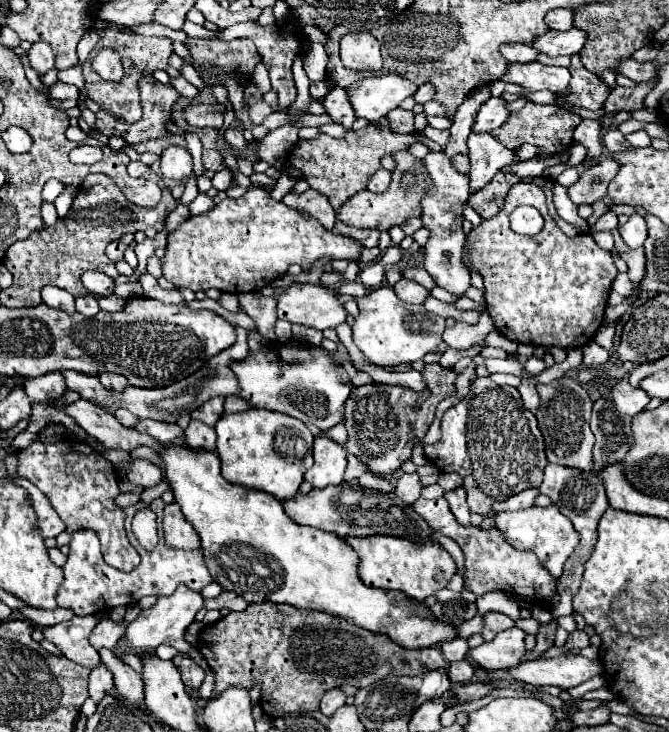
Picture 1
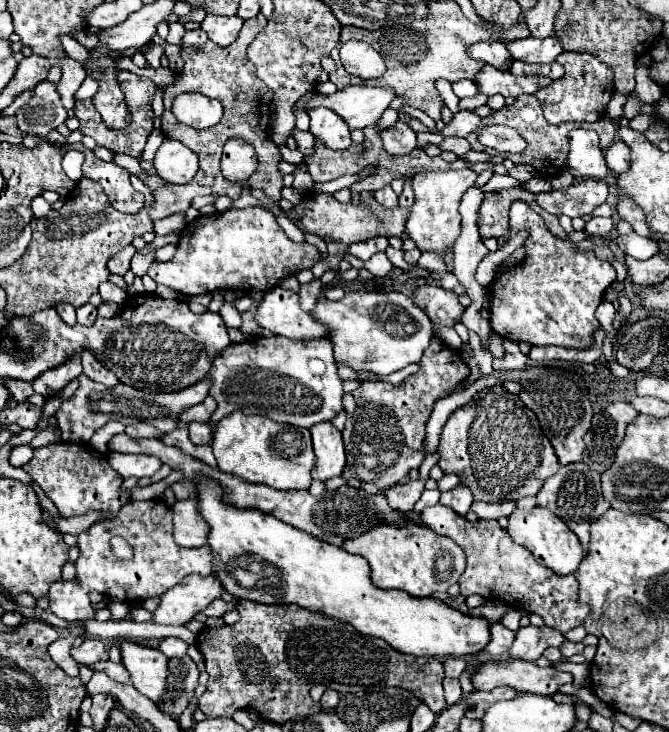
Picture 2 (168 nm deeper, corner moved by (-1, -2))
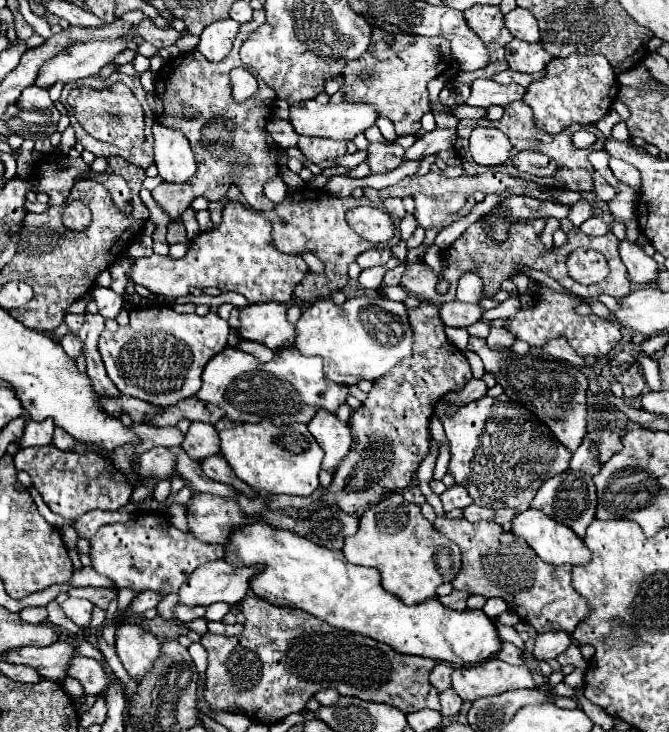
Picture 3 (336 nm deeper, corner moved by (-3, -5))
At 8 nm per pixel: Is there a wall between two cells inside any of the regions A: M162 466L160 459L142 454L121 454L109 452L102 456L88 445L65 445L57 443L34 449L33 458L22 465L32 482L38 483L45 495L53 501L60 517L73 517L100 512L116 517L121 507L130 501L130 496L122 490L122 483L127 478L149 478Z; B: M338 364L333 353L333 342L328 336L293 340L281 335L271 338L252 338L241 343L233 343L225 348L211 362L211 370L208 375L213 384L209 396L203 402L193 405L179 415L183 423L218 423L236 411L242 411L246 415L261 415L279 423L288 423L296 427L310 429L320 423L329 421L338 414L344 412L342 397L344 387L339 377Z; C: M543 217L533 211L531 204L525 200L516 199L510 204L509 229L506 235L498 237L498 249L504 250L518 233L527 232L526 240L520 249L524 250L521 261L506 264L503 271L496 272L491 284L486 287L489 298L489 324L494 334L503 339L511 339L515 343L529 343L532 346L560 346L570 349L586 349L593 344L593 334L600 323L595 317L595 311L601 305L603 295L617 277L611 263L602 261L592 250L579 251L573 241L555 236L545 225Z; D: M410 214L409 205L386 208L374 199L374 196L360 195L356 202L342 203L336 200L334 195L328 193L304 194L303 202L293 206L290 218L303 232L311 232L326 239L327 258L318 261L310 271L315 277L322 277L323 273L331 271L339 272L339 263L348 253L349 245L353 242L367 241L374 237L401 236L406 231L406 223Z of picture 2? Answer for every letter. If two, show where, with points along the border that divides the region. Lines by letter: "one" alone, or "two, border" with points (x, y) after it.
A: two, border (106, 456), (105, 458), (109, 465), (123, 479)
B: two, border (209, 396), (215, 401), (215, 408), (210, 415), (210, 421)
C: one
D: one

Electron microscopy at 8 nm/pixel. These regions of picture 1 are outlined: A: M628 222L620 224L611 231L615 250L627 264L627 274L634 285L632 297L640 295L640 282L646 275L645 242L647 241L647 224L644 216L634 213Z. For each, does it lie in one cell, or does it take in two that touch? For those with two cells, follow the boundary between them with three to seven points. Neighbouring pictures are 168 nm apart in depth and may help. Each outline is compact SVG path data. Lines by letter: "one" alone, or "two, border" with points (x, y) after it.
A: two, border (617, 228), (621, 238), (631, 248), (643, 247)

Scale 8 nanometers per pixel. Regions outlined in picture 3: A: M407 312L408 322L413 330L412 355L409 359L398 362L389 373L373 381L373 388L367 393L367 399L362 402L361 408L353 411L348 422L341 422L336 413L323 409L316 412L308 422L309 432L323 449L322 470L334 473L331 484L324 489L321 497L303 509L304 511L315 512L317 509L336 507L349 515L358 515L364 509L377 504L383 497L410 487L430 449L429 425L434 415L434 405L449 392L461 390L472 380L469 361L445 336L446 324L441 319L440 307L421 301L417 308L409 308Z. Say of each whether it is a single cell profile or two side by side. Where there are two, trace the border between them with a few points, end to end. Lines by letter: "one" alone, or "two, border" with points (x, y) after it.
A: two, border (347, 423), (350, 425), (352, 441), (348, 451), (334, 471)

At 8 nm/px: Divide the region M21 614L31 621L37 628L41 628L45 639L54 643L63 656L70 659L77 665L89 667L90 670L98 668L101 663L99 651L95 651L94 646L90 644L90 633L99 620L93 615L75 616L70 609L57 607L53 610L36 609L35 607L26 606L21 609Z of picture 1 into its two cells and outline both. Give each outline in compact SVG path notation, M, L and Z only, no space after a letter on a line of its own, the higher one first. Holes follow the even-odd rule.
M26 606L21 609L21 614L31 621L37 628L58 625L65 621L71 621L74 618L74 613L70 609L57 607L53 610L36 609L35 607Z
M93 615L74 616L71 621L58 623L48 627L41 627L45 639L54 643L63 656L77 665L98 668L101 663L99 651L95 651L90 644L90 633L99 620Z

